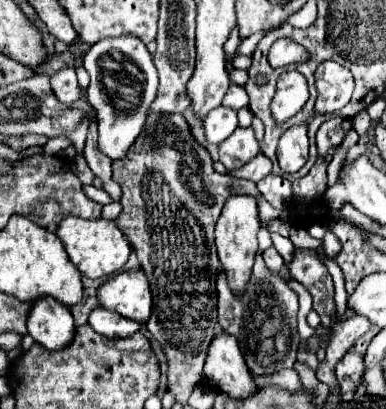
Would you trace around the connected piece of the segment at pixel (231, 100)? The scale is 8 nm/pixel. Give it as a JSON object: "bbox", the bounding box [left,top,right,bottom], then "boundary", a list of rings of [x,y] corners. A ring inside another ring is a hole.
{"bbox":[222,82,248,110],"boundary":[[[230,82],[230,88],[228,88],[228,92],[226,92],[226,96],[224,96],[224,102],[222,102],[222,104],[224,104],[226,108],[240,110],[240,108],[248,106],[248,94],[246,94],[246,90],[244,90],[242,86],[238,86],[238,84]]]}

